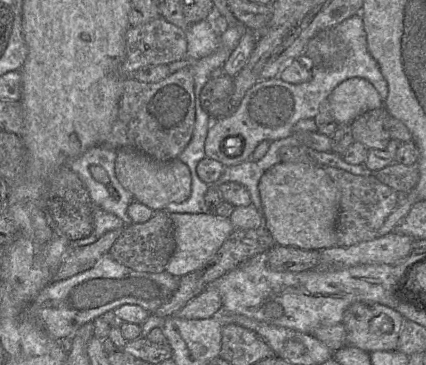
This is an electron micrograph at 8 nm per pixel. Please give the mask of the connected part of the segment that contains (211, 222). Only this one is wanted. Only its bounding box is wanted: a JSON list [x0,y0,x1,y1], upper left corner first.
[166,212,235,278]

